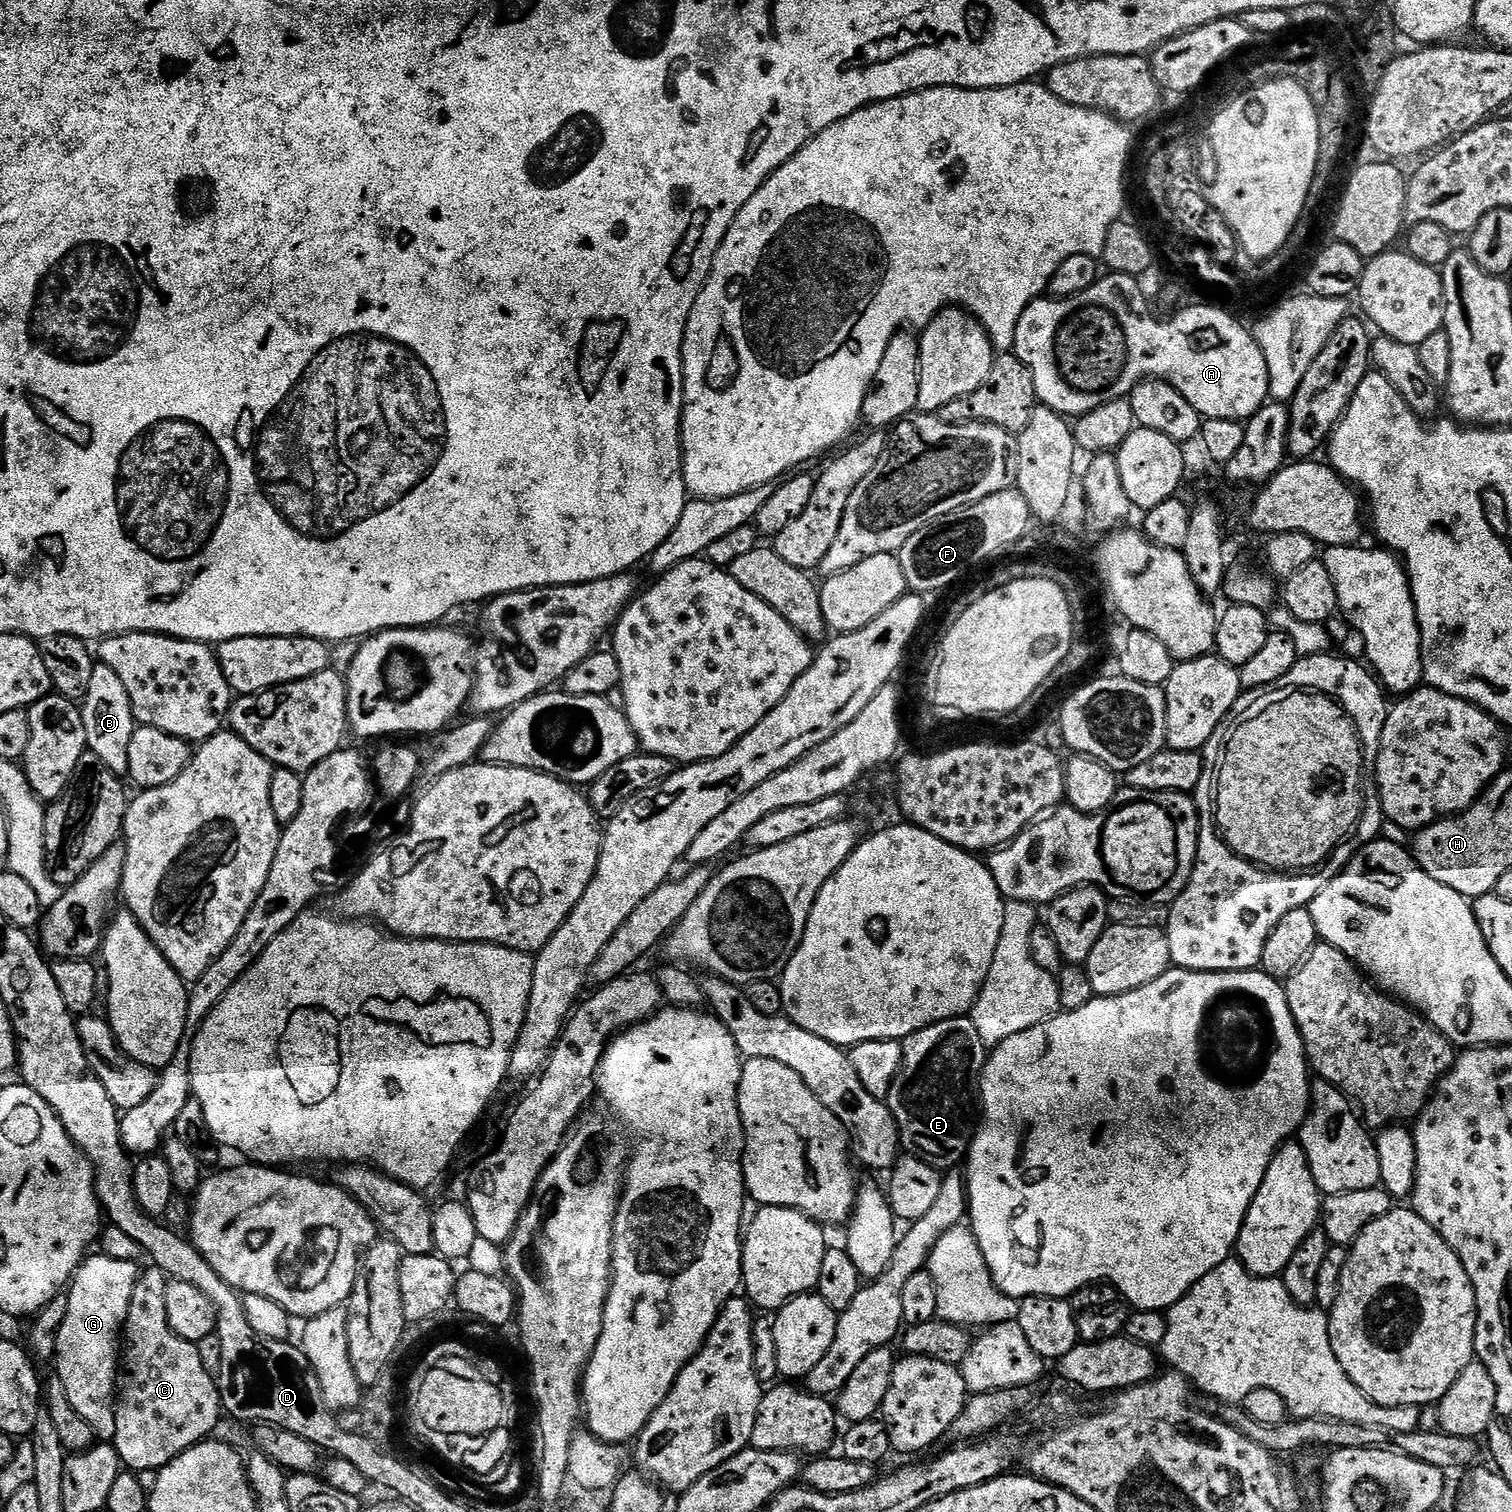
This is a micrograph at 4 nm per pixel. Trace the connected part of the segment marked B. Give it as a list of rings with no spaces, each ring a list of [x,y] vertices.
[[[97,663],[94,675],[90,677],[90,690],[84,696],[80,713],[86,726],[88,751],[97,756],[101,764],[106,765],[111,772],[127,773],[130,738],[134,738],[134,730],[138,725],[134,718],[130,694],[126,694],[126,686],[122,686],[118,674],[114,674],[110,666]]]

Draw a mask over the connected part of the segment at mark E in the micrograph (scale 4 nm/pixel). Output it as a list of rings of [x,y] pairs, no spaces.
[[[971,1015],[934,1022],[934,1026],[918,1030],[902,1043],[902,1066],[894,1078],[894,1086],[890,1088],[886,1101],[900,1131],[900,1147],[907,1155],[918,1157],[931,1168],[955,1169],[965,1163],[967,1154],[972,1149],[972,1139],[976,1137],[982,1123],[980,1077],[984,1074],[984,1063],[990,1055],[989,1049],[984,1047],[982,1037],[978,1035],[978,1026],[974,1026]]]

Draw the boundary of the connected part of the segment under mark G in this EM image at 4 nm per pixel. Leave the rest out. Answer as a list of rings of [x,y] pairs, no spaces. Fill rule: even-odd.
[[[89,1255],[84,1263],[76,1269],[72,1283],[67,1289],[69,1310],[65,1321],[62,1322],[60,1333],[57,1334],[57,1348],[54,1365],[58,1371],[58,1378],[62,1386],[66,1386],[66,1398],[70,1398],[70,1406],[86,1418],[97,1434],[97,1439],[110,1442],[115,1439],[117,1432],[117,1418],[115,1399],[118,1395],[118,1365],[122,1360],[122,1329],[124,1319],[130,1310],[130,1298],[134,1294],[136,1279],[141,1276],[141,1265],[132,1260],[119,1260],[116,1256]]]

